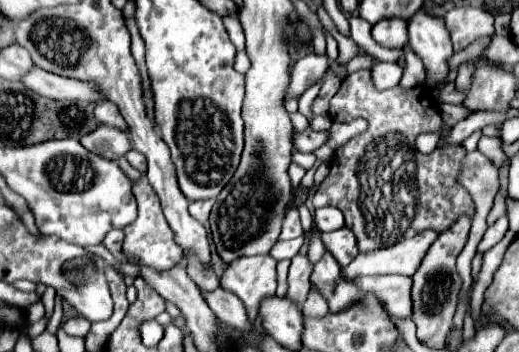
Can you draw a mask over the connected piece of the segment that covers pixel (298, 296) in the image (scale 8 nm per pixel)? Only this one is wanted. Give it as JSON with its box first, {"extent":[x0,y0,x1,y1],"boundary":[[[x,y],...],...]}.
{"extent":[287,255,313,303],"boundary":[[[297,255],[295,259],[291,259],[291,267],[289,267],[289,291],[287,297],[293,303],[303,303],[307,299],[309,293],[309,275],[313,271],[313,265],[309,261],[307,255]]]}

